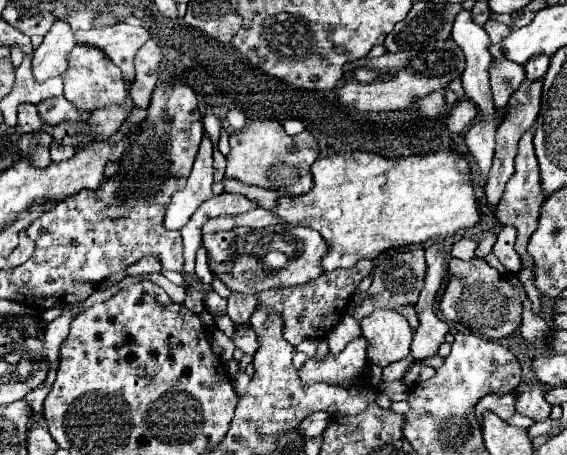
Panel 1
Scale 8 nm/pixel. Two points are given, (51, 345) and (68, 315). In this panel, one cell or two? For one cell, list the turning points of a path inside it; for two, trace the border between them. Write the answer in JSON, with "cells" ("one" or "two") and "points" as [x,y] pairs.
{"cells":"one","points":[[59,331]]}

